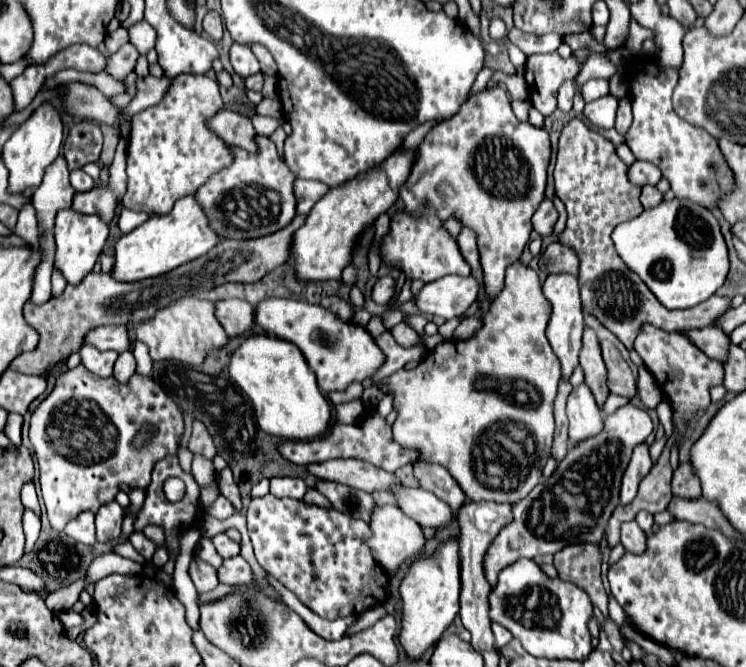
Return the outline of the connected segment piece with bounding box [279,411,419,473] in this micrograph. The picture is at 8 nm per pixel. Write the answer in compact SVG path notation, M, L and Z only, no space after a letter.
M371 411L361 423L357 425L343 425L337 423L329 435L321 437L321 439L313 439L313 441L285 441L279 447L281 455L285 459L289 459L295 465L313 465L313 463L323 463L329 459L361 459L361 461L369 461L375 467L381 467L389 473L397 471L399 467L414 463L419 453L413 449L403 449L401 445L395 443L393 435L391 435L391 427L385 423L383 417L379 417L375 411Z

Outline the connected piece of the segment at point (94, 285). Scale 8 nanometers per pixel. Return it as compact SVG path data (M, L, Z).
M297 215L293 219L293 225L287 225L285 229L273 233L271 237L261 237L257 241L219 241L209 253L161 277L153 277L153 279L145 279L137 283L117 283L103 271L101 273L91 271L89 275L85 275L85 279L79 285L67 285L59 297L51 297L43 305L35 305L27 301L25 319L29 325L33 325L39 331L41 341L33 353L23 353L17 359L13 359L9 369L27 373L27 375L45 375L49 369L53 369L57 363L65 359L65 343L67 343L67 357L69 357L71 353L77 353L83 347L85 337L91 329L101 327L101 325L127 325L127 323L139 325L145 319L151 319L159 309L167 307L169 303L181 297L197 295L197 283L199 283L199 295L201 295L225 283L259 281L277 265L283 265L285 261L289 261L291 235L303 221L305 221L305 215Z

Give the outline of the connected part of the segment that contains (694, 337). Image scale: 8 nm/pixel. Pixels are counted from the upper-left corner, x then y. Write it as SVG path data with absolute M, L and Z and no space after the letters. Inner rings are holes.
M705 327L705 329L691 329L685 331L683 335L687 335L701 351L705 351L707 357L717 359L721 363L725 363L725 359L729 359L729 337L725 333L721 333L721 329L717 327Z

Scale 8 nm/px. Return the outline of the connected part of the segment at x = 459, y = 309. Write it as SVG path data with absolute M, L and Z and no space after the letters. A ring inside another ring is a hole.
M445 275L433 283L427 283L415 297L415 303L421 313L453 319L463 315L475 303L479 287L481 283L473 275Z

